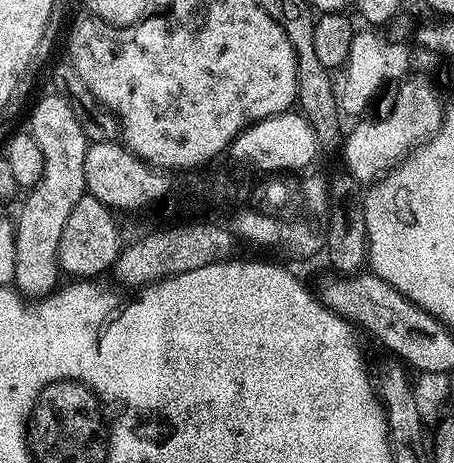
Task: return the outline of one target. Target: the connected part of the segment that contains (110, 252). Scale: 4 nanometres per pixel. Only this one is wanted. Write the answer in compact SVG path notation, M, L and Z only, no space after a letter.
M86 193L77 200L73 212L69 212L69 221L65 223L65 232L61 232L61 244L59 245L59 268L64 275L72 274L70 277L75 280L95 280L98 274L103 274L114 267L119 258L121 241L119 242L119 226L115 223L116 215L110 206L101 204L93 195Z

